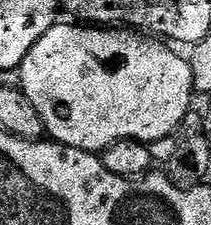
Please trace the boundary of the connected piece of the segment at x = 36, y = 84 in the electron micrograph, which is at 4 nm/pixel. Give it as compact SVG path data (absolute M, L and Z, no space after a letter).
M54 24L34 44L31 52L27 52L19 67L21 90L27 100L35 104L35 112L39 112L46 135L52 141L71 148L100 152L128 138L154 144L160 138L173 133L176 135L182 129L181 121L188 116L189 105L195 99L188 57L180 58L173 51L176 49L160 37L132 28L98 28L93 24L61 25Z

